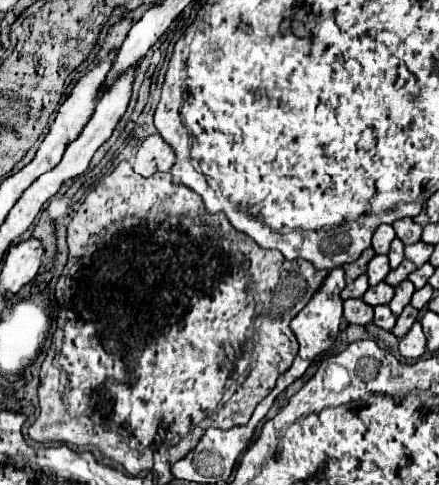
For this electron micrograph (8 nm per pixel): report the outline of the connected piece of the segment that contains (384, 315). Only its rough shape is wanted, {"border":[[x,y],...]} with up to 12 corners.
{"border":[[386,305],[374,307],[376,327],[392,331],[396,317]]}

